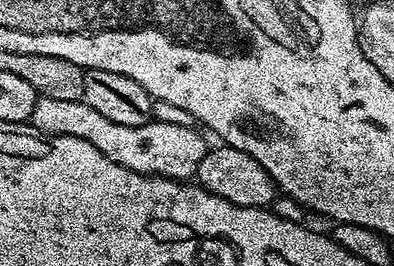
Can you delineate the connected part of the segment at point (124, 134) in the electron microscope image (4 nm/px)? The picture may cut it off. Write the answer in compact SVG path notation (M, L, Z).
M40 96L33 107L30 124L38 132L48 135L66 135L93 143L109 159L116 161L134 173L148 177L170 177L175 181L187 181L195 177L195 168L205 159L209 142L202 137L198 128L177 123L161 123L149 120L143 126L122 126L107 119L100 112L89 107L84 100L51 99Z

